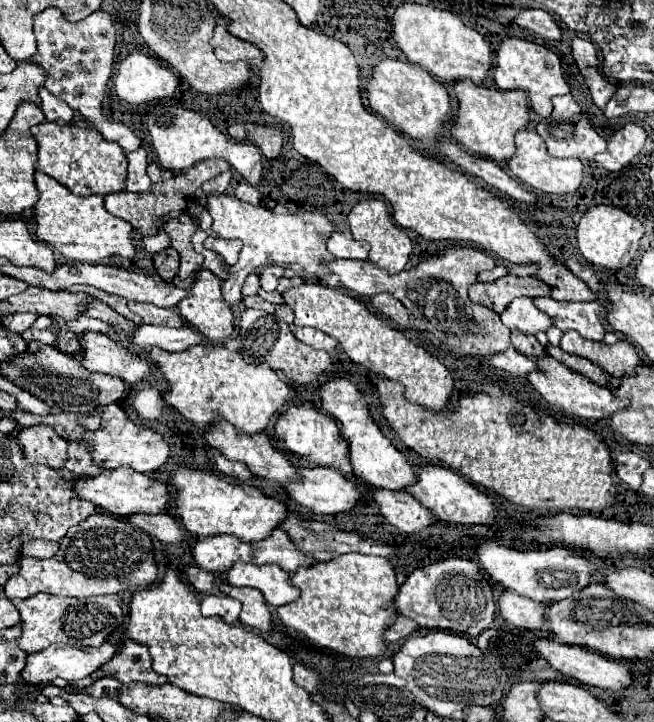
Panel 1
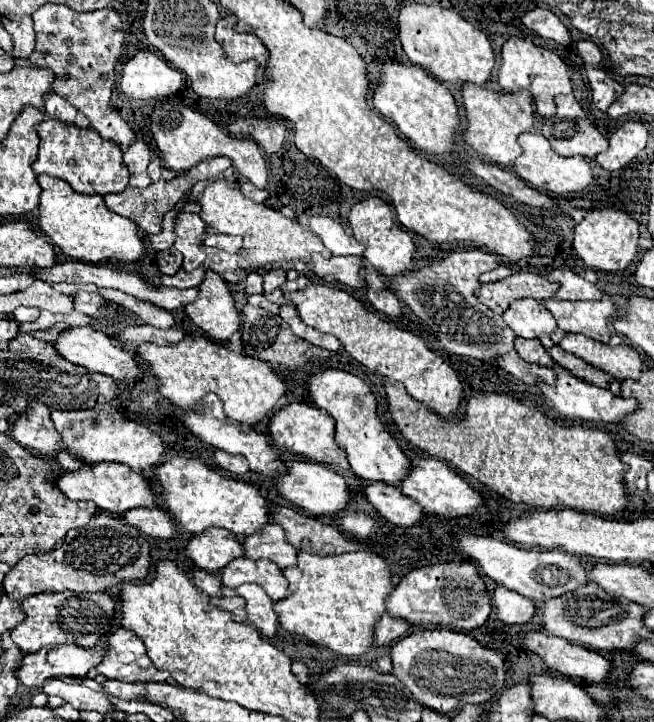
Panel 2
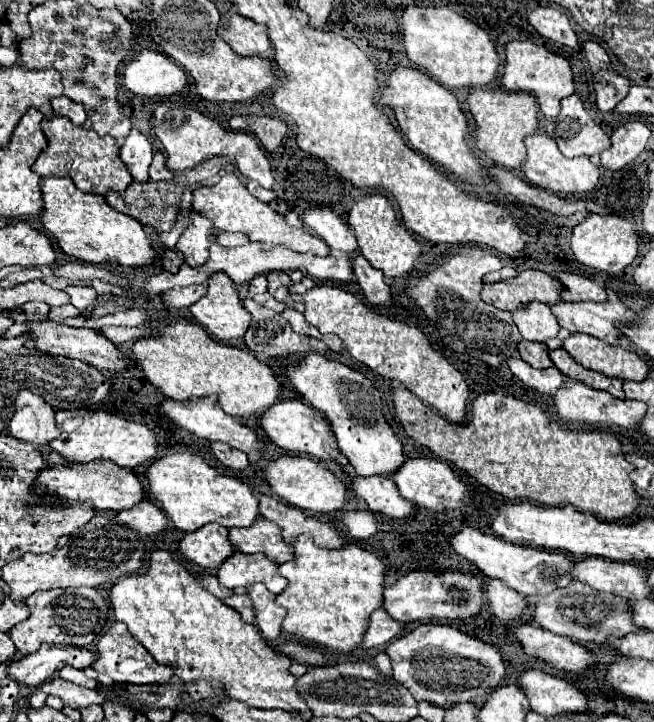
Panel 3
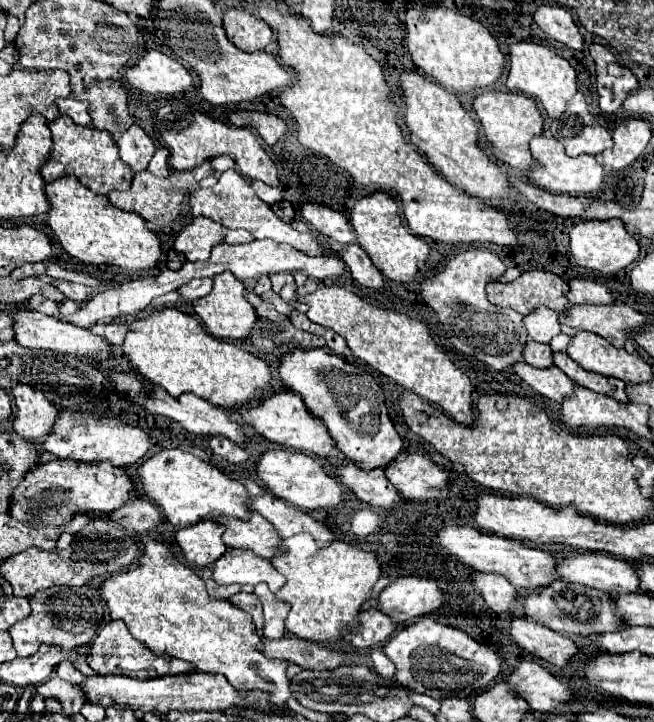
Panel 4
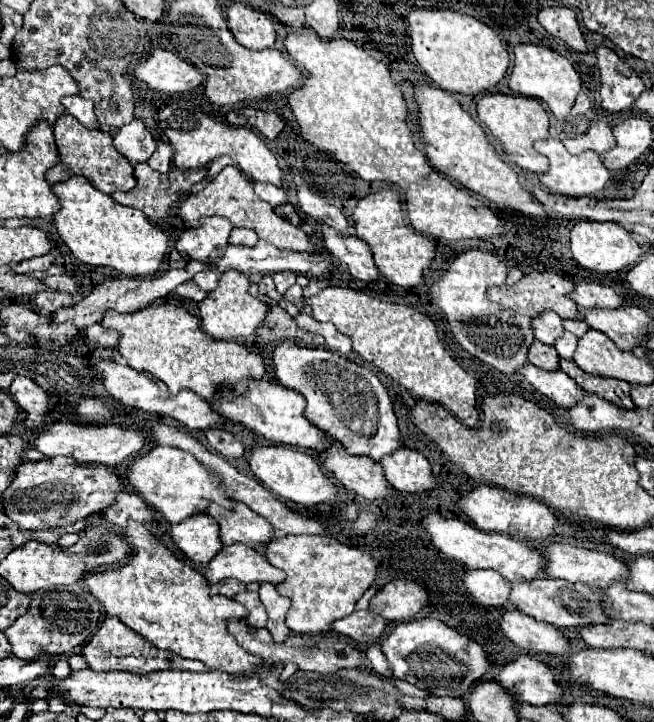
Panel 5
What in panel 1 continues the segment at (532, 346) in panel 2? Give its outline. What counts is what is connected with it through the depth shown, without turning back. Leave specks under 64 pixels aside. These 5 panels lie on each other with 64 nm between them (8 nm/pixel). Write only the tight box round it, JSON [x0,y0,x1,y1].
[512,332,548,360]

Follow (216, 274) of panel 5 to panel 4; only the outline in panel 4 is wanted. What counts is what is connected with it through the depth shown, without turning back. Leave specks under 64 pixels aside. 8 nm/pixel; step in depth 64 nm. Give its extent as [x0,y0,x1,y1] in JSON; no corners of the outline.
[178,278,212,302]

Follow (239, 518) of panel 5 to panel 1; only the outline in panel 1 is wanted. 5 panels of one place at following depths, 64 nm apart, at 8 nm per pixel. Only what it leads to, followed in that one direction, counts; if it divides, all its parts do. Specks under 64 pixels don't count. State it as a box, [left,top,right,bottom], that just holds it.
[250,528,314,572]

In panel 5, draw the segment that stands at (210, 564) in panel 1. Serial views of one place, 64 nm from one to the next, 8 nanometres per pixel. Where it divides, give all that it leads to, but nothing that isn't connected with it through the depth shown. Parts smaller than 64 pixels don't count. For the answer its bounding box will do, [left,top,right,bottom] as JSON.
[172,514,222,564]

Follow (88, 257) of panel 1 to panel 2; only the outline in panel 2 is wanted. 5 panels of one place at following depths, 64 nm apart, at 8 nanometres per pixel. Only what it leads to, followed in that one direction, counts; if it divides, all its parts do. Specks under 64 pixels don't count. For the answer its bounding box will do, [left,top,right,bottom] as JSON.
[38,174,146,264]

